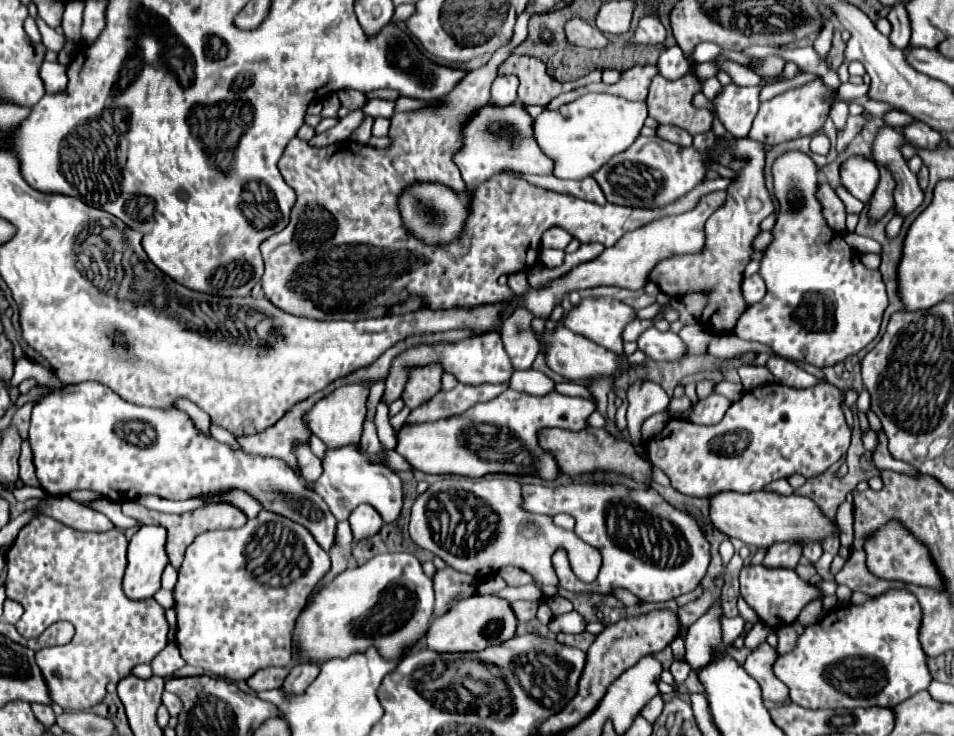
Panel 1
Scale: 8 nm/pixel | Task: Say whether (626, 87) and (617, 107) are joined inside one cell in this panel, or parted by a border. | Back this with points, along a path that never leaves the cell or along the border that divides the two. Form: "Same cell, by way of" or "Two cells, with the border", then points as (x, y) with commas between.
Two cells, with the border (547, 108), (554, 109), (554, 107), (575, 101), (582, 97), (582, 95), (591, 92), (617, 95), (632, 101), (645, 101)

